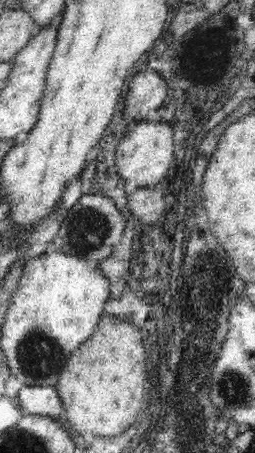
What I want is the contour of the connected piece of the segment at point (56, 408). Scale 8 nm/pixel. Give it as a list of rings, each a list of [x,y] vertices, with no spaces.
[[[23,386],[17,394],[19,408],[23,415],[44,415],[58,418],[65,415],[65,409],[54,386]]]

